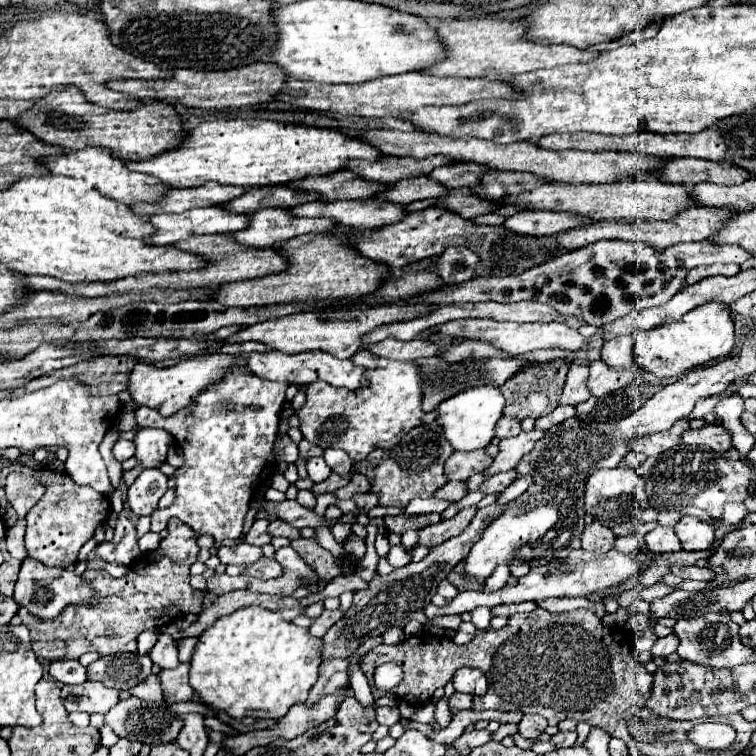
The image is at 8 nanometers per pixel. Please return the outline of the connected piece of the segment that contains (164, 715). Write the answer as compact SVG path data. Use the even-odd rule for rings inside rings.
M130 696L128 700L120 700L108 714L104 720L106 726L110 726L114 730L114 734L118 734L120 738L128 738L128 740L136 740L140 744L168 744L168 742L176 742L178 732L182 730L182 720L178 718L176 712L168 710L166 702L148 702L148 700L140 700Z

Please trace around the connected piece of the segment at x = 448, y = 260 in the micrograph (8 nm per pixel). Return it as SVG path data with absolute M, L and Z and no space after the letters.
M448 246L438 258L438 276L446 284L458 284L474 278L478 266L478 256L466 246Z

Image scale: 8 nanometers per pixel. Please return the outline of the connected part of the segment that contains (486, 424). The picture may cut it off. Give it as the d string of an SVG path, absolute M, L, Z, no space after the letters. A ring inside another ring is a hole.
M478 386L444 400L438 406L436 424L442 428L442 434L446 436L446 440L454 450L470 452L486 448L490 444L490 440L494 438L494 426L502 416L502 408L504 408L504 396L496 386Z

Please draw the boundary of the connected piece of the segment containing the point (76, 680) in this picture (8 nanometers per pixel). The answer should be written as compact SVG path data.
M54 660L50 662L50 676L60 684L82 684L86 680L86 668L78 660Z

